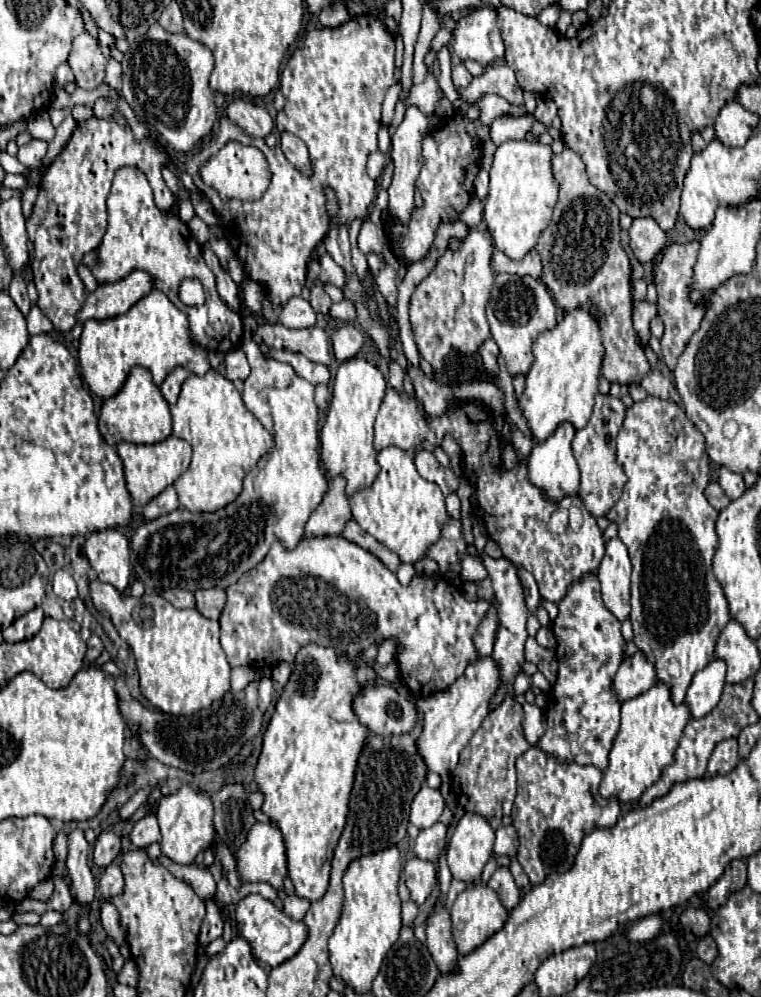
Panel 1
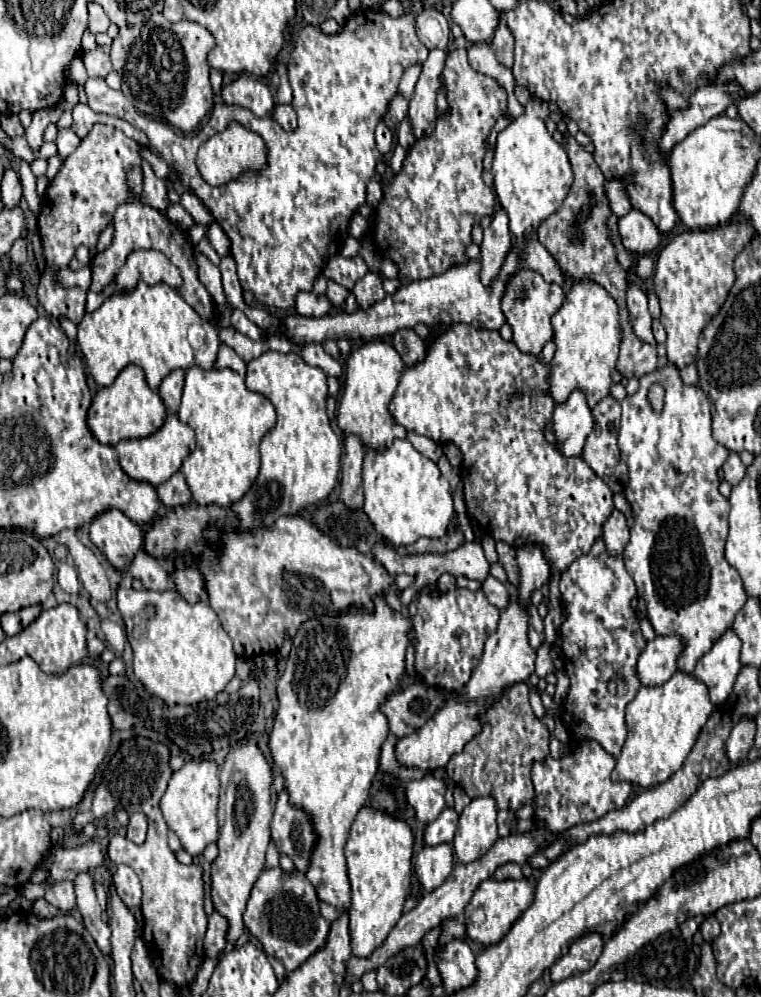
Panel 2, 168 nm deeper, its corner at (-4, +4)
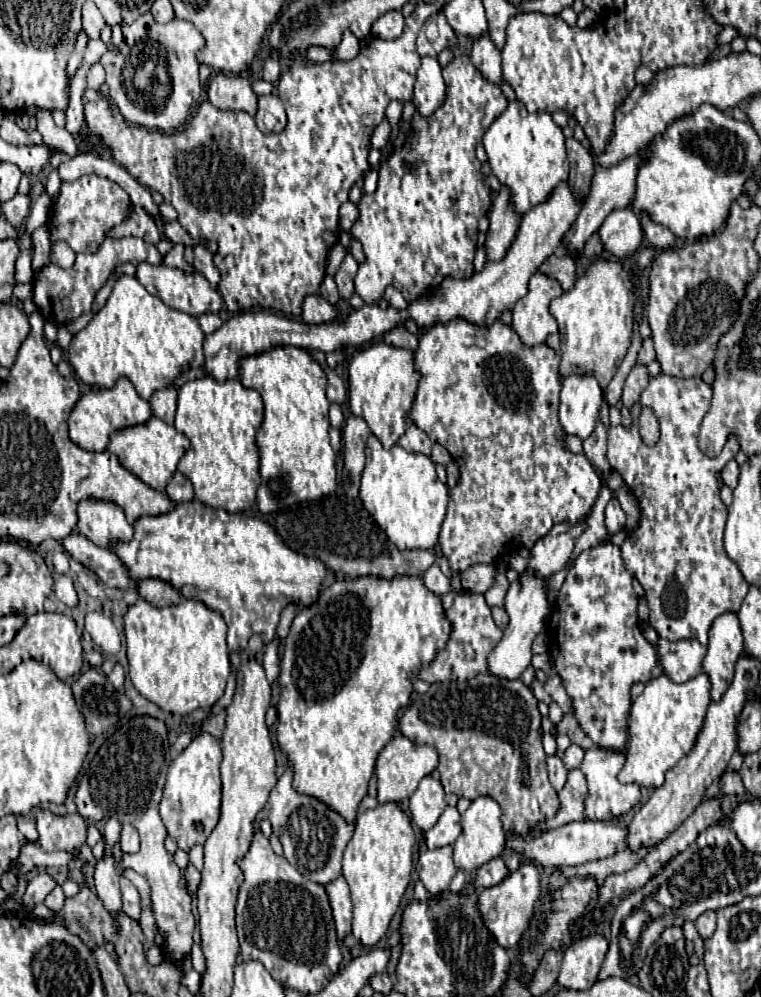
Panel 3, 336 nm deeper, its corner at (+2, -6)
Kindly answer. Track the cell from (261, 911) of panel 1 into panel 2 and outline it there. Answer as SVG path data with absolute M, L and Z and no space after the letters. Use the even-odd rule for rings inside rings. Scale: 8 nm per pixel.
M265 869L251 889L243 923L251 935L255 935L265 953L279 959L287 971L297 969L309 955L323 947L329 931L329 921L319 915L317 893L305 879L305 873L285 873L277 869Z

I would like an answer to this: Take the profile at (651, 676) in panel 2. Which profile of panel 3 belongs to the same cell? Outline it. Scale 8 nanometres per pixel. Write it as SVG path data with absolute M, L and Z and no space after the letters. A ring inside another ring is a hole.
M695 639L683 641L661 641L657 645L657 657L663 665L663 671L675 681L685 683L695 675L703 673L703 657L707 647Z

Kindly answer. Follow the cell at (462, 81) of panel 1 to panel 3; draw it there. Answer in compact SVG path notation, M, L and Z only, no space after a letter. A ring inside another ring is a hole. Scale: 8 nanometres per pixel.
M487 33L481 35L479 39L475 39L473 51L471 51L471 61L491 83L501 85L501 79L503 79L501 51L495 47L495 43L491 41L491 37Z

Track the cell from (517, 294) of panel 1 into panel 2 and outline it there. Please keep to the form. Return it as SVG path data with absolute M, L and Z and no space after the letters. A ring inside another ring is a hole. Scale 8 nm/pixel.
M521 269L509 277L505 293L501 297L501 309L513 331L513 343L519 347L521 353L539 355L543 345L551 341L553 337L551 317L559 311L563 299L565 299L563 289L557 283L547 283L537 271Z

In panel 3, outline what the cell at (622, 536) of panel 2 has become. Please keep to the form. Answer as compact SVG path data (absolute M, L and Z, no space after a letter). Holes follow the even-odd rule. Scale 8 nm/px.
M613 497L607 503L607 509L605 509L605 525L607 525L609 535L613 535L615 531L621 531L623 525L625 525L625 513L623 513L617 497Z

